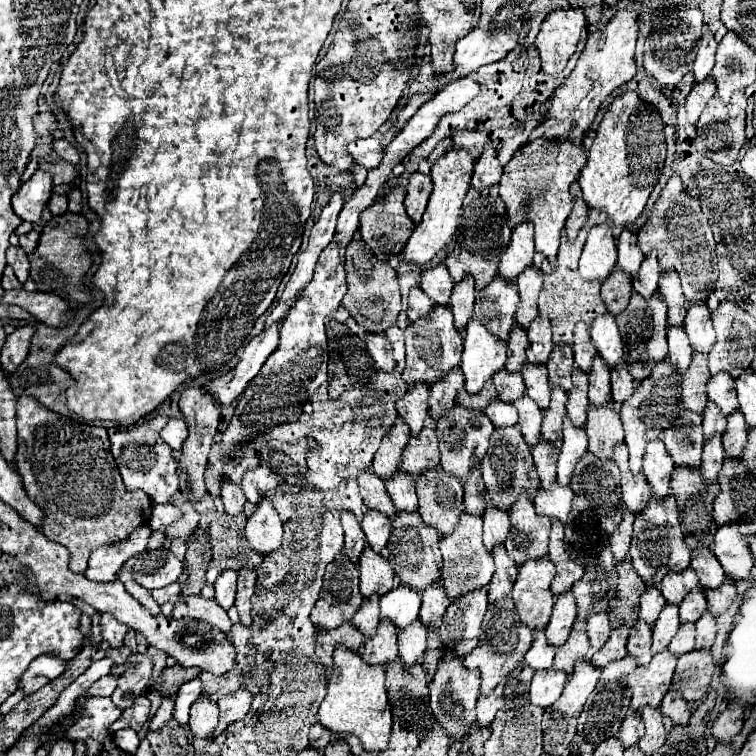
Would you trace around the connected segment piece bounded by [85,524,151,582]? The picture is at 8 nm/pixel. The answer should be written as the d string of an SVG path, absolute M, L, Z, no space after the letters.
M139 526L127 540L115 542L111 546L101 546L89 556L89 566L85 576L95 582L111 582L115 580L119 568L131 558L141 554L147 548L147 542L151 538L149 526Z

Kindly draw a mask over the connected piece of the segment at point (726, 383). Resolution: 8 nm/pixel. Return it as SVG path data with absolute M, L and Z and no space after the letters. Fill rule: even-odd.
M719 372L707 382L707 398L709 402L715 402L719 406L723 416L729 416L739 408L735 394L735 380L727 372Z

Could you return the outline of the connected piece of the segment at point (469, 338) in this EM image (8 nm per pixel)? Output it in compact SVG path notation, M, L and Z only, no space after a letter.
M469 320L465 328L465 348L459 366L465 376L465 390L469 394L477 394L485 386L485 382L505 366L505 352L505 342L489 334L479 320Z

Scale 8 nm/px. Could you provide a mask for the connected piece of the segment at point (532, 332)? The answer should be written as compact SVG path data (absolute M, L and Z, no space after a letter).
M537 316L527 328L529 348L527 348L527 362L531 364L545 364L549 354L553 352L551 342L551 324L547 316Z

